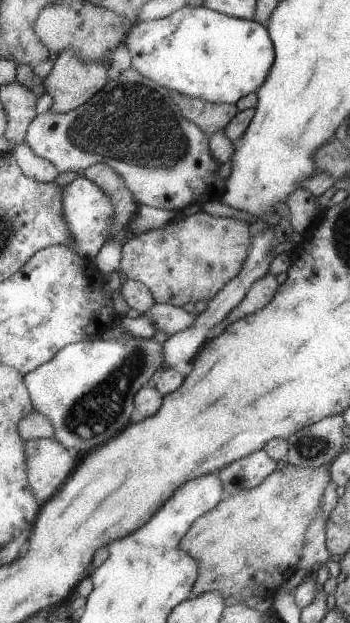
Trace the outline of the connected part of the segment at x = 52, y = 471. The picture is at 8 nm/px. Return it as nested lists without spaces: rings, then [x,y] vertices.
[[[53,438],[24,441],[29,488],[41,504],[61,486],[75,460]]]

